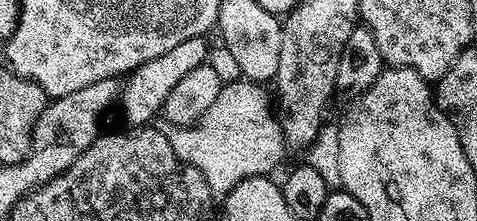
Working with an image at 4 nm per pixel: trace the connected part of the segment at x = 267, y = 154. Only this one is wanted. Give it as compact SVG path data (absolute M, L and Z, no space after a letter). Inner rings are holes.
M234 97L230 101L230 109L222 113L222 129L202 128L174 127L168 136L172 151L204 175L210 192L215 195L230 193L236 183L244 179L273 174L273 169L282 159L282 152L288 149L271 98L269 101L266 97Z

